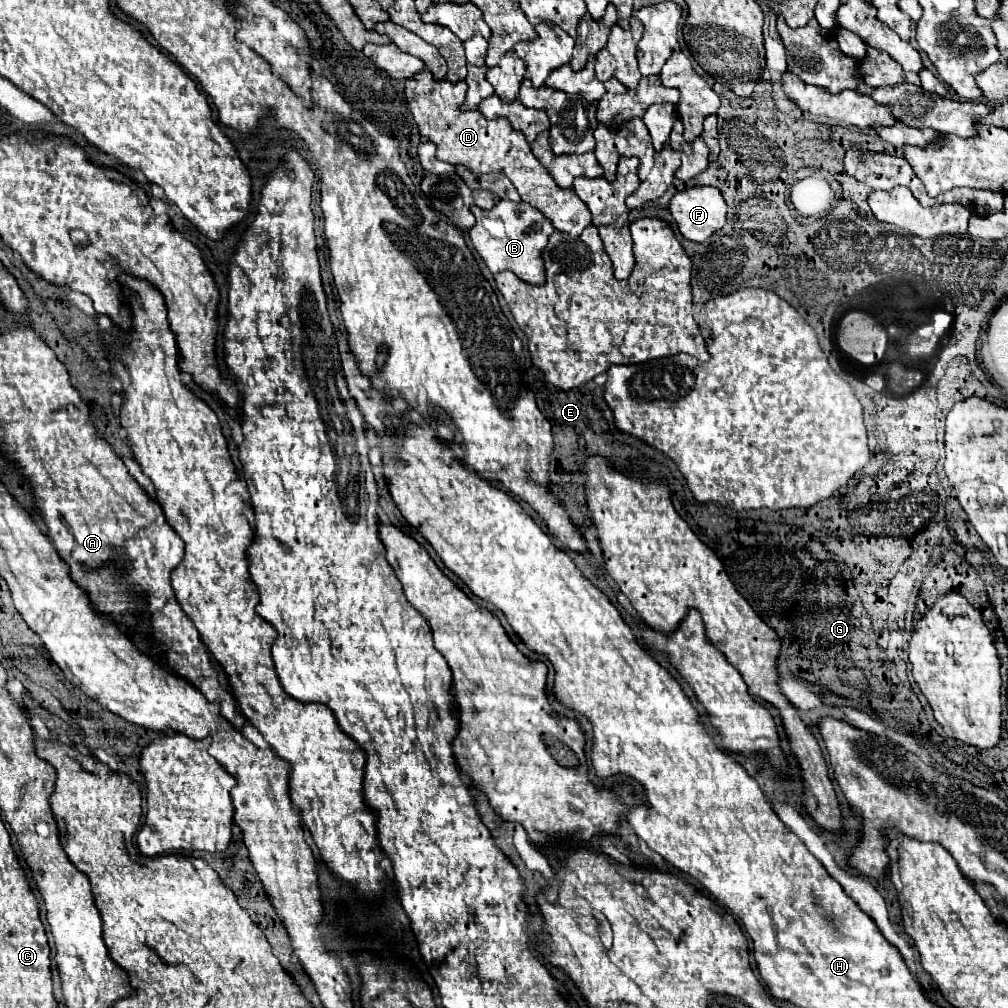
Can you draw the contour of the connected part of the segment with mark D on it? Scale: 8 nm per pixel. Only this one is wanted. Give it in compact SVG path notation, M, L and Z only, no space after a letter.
M428 70L418 72L414 78L406 80L406 98L408 98L408 106L412 110L412 116L420 128L420 134L426 136L430 142L434 142L438 146L436 156L442 162L448 164L464 164L468 166L474 174L488 174L488 172L500 172L502 170L502 162L506 156L506 150L510 148L510 132L512 126L510 122L506 122L506 118L496 118L496 120L486 120L480 112L462 112L460 106L466 98L466 82L448 82L448 80L436 80Z

